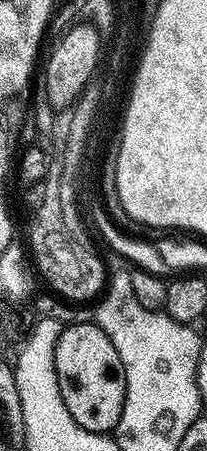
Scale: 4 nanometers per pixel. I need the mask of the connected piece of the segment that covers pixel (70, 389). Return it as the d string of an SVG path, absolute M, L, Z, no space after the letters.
M69 323L64 326L56 345L55 372L65 409L73 413L73 421L77 421L81 429L114 432L125 405L125 369L117 349L113 349L113 341L98 323Z

